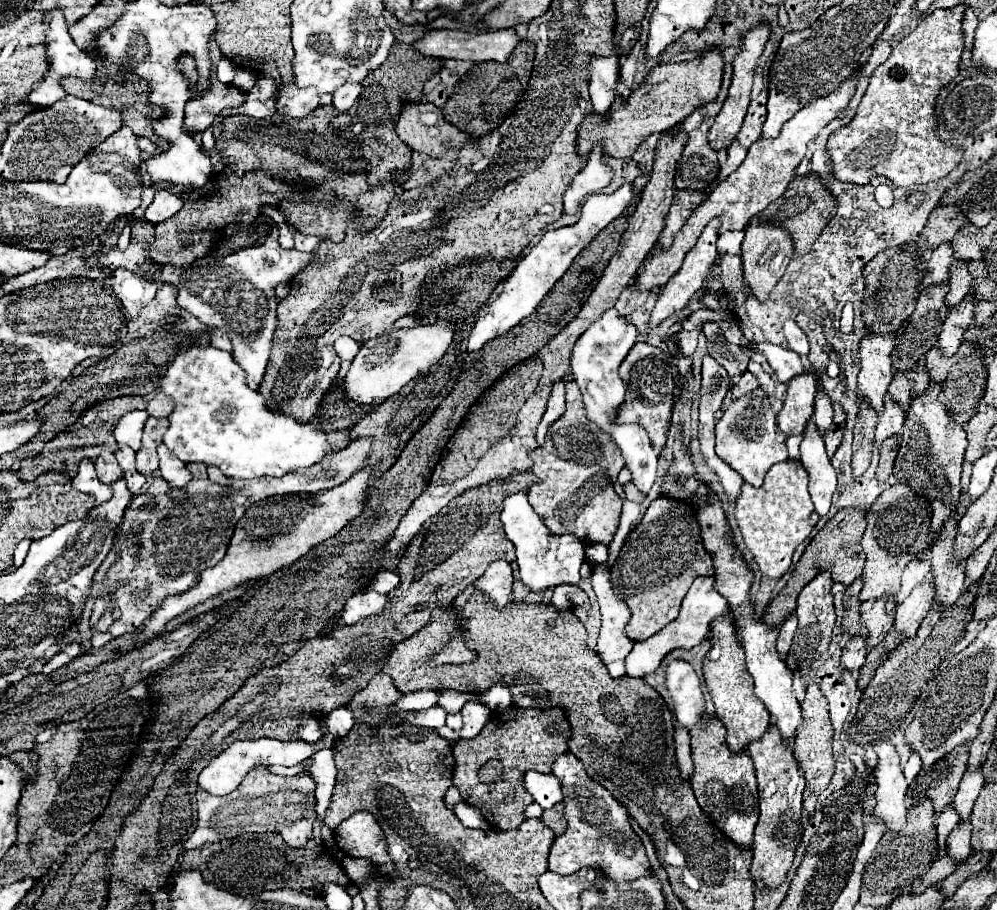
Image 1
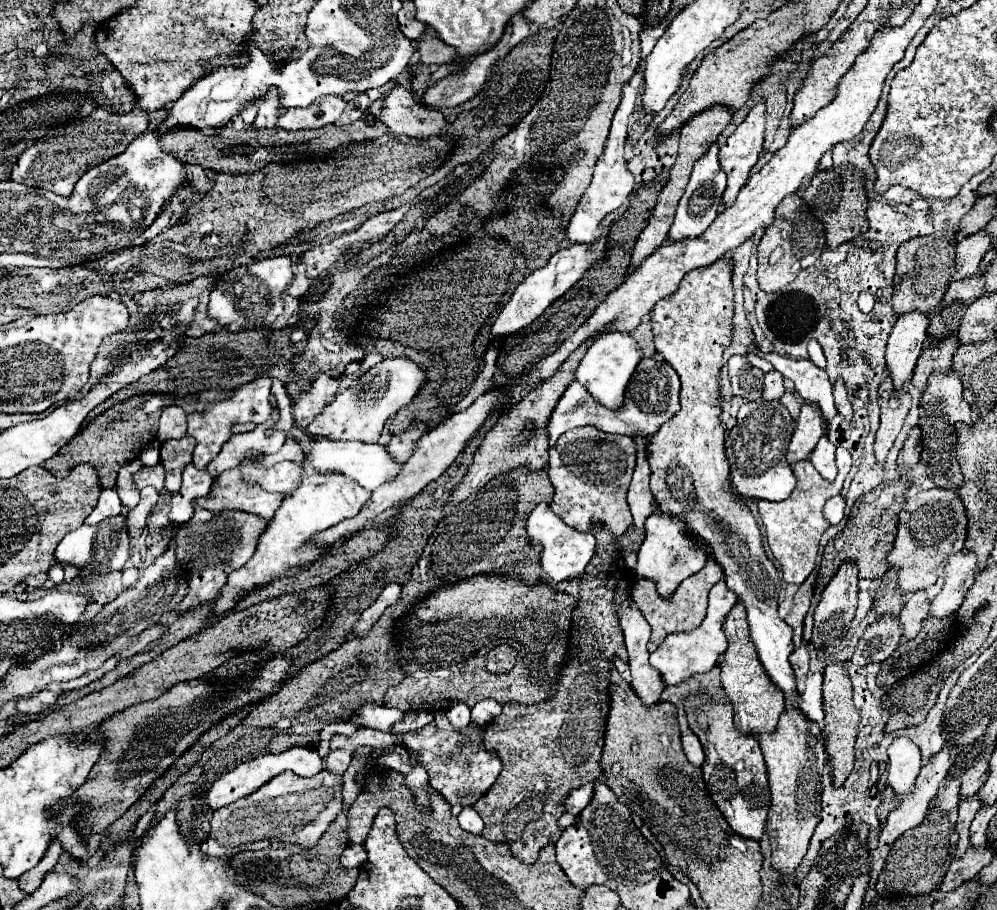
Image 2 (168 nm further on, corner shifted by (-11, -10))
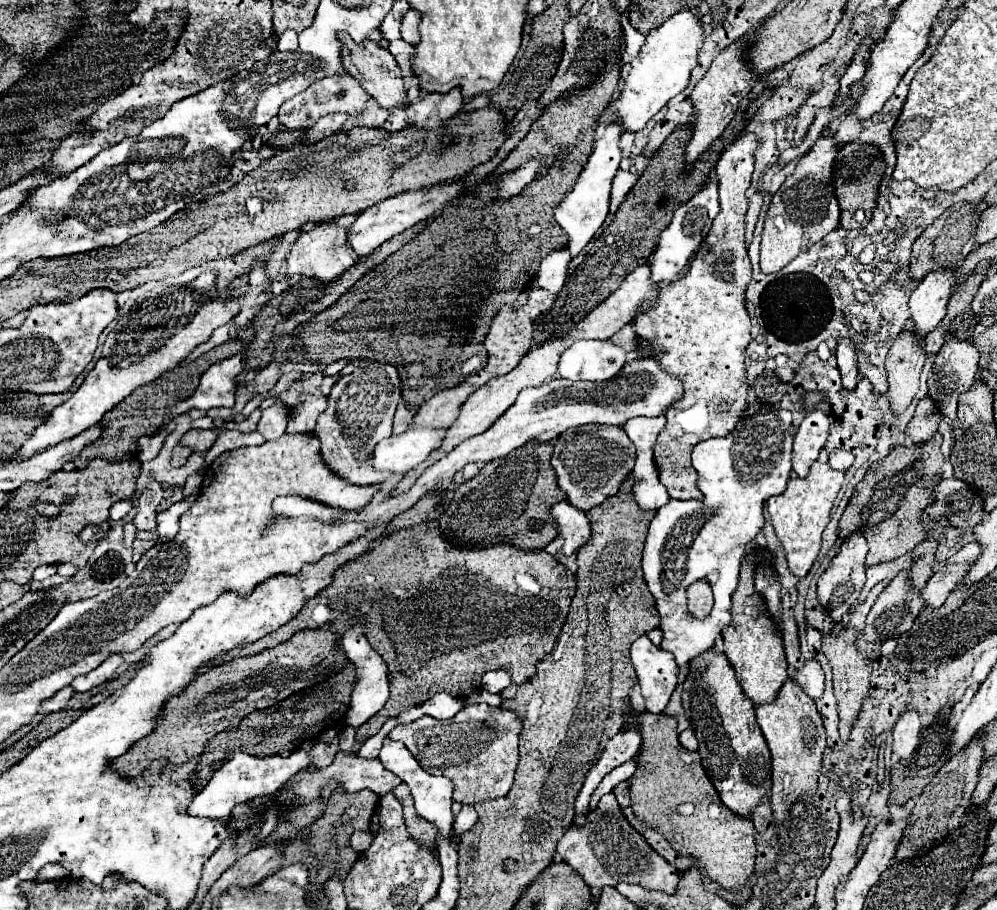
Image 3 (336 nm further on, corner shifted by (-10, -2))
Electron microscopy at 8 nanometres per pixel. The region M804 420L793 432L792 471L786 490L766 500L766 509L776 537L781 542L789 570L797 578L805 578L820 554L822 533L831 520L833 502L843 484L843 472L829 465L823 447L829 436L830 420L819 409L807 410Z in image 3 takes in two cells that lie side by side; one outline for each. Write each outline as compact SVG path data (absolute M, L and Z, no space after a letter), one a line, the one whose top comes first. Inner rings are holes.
M819 409L807 410L804 420L793 432L792 471L793 476L805 478L809 475L829 436L830 420Z
M822 452L816 462L812 463L807 477L799 478L792 475L782 494L766 500L770 522L785 550L789 570L799 579L807 576L820 554L822 533L831 520L833 502L843 481L843 472L831 468L828 454Z

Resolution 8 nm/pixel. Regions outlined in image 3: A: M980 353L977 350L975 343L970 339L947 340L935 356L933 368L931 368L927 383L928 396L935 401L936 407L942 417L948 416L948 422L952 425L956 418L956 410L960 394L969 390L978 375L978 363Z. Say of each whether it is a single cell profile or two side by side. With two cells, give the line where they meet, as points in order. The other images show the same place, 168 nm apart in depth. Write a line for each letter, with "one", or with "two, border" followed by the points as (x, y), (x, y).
A: one

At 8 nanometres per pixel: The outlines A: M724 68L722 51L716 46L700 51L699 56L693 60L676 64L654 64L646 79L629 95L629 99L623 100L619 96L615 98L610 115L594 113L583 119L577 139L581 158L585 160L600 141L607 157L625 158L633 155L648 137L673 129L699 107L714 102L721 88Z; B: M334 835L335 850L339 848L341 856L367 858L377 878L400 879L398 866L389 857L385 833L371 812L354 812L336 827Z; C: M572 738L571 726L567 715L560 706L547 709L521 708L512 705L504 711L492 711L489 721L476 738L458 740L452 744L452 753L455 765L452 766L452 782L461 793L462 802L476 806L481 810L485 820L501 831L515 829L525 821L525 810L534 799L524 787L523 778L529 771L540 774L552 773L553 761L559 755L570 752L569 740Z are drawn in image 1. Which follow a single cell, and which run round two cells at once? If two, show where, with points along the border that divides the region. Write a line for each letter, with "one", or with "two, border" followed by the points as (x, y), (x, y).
A: one
B: one
C: one

